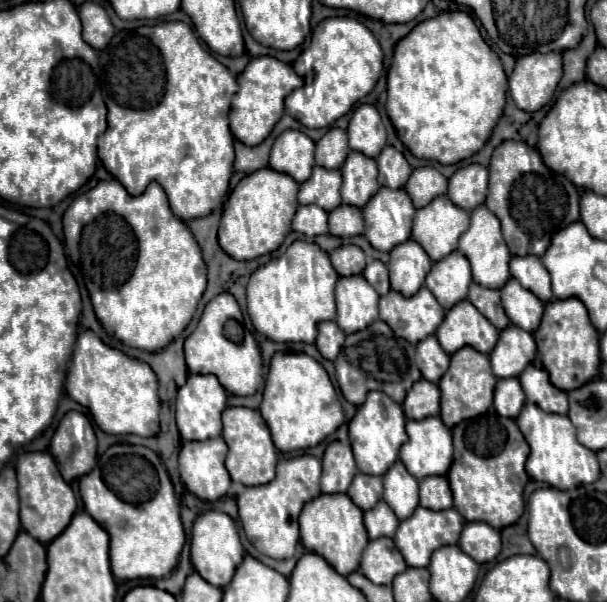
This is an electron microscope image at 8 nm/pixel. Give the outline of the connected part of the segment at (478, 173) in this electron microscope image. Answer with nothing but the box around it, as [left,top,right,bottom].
[448,164,488,210]

